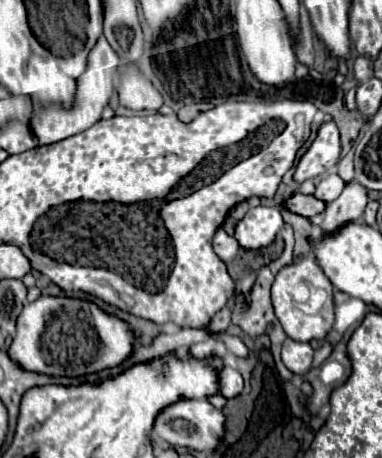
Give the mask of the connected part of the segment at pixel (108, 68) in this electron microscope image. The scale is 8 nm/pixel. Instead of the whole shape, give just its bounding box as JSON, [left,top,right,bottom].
[30,36,120,146]

